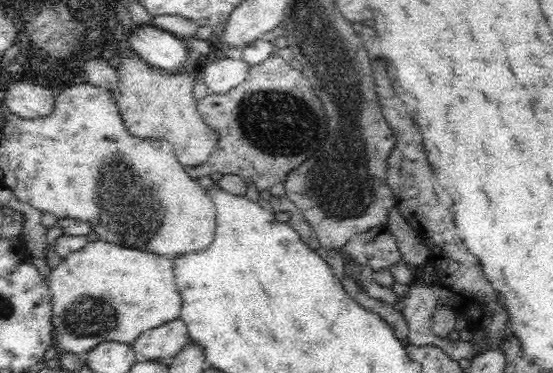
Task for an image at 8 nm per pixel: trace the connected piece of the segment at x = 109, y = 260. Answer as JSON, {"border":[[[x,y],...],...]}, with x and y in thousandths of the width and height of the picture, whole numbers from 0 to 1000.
{"border":[[[179,638],[112,694],[89,748],[96,869],[108,895],[108,933],[123,944],[157,946],[188,914],[239,922],[253,893],[327,847],[329,802],[311,735],[311,697],[277,676],[230,668]]]}

